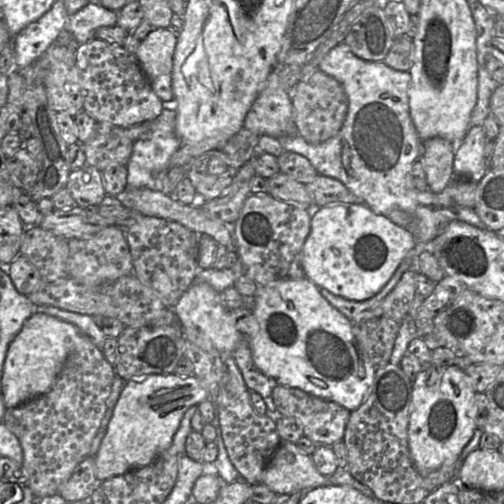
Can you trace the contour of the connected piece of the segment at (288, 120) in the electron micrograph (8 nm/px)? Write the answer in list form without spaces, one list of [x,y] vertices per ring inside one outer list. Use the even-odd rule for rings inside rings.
[[[276,64],[270,73],[264,88],[259,93],[244,120],[244,128],[259,136],[268,135],[274,138],[297,135],[294,110],[291,96],[280,84],[280,73],[285,66]]]

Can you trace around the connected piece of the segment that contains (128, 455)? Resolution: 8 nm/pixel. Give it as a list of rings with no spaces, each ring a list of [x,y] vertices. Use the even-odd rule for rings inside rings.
[[[148,375],[127,381],[95,456],[99,483],[153,462],[171,447],[185,412],[207,399],[209,392],[195,376]]]

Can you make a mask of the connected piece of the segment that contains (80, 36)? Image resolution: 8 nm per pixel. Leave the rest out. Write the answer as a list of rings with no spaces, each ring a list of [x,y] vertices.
[[[90,2],[75,14],[68,16],[64,29],[84,44],[95,38],[100,27],[115,26],[118,12],[109,10],[97,2]]]

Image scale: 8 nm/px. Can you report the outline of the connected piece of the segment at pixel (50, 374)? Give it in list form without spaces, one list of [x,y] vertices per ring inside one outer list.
[[[36,313],[25,321],[10,344],[3,367],[1,393],[6,409],[18,407],[48,393],[82,334],[74,325],[53,316]]]

